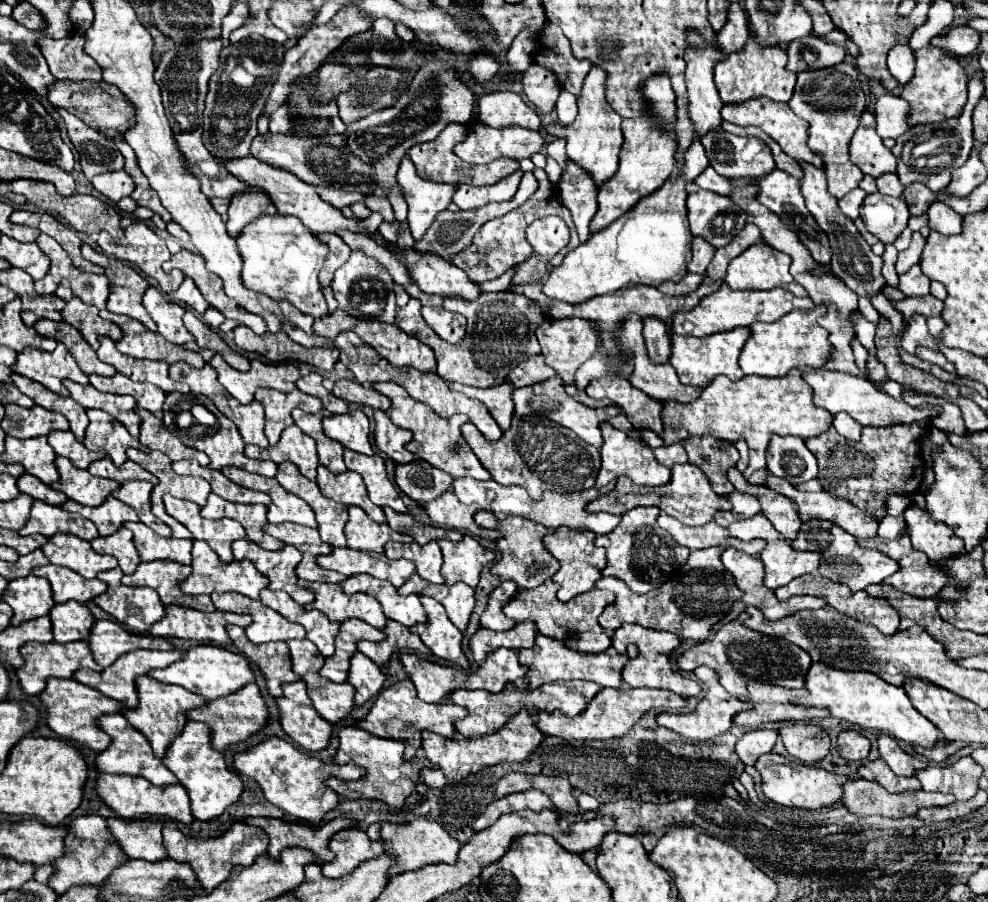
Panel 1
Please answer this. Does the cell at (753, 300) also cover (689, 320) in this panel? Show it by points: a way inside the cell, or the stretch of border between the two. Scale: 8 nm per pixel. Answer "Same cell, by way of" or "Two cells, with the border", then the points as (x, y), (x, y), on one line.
Same cell, by way of (722, 312)

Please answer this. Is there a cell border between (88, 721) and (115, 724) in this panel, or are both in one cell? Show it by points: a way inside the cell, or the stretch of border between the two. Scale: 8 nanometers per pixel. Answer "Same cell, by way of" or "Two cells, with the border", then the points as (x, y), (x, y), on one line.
Two cells, with the border (99, 752), (105, 751), (112, 744), (112, 738), (100, 727), (98, 719), (102, 715), (107, 714), (123, 714)

